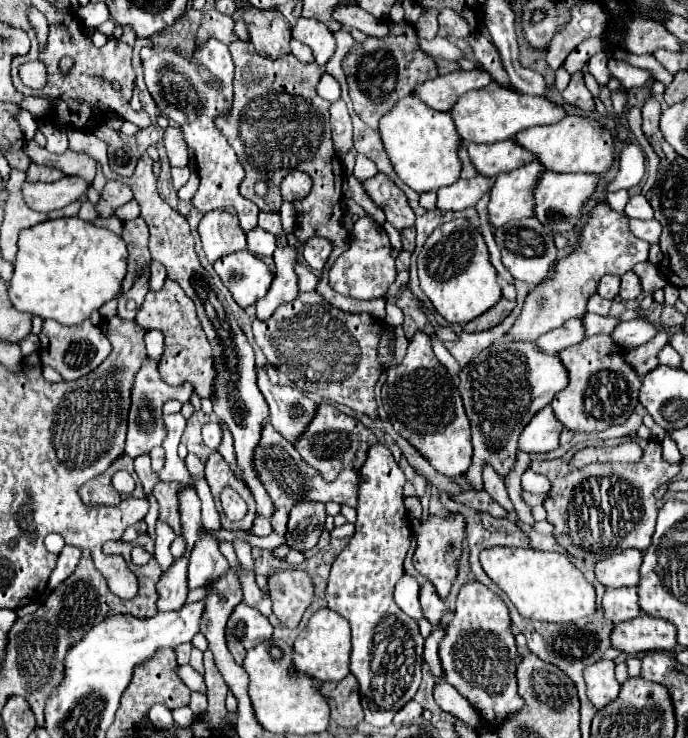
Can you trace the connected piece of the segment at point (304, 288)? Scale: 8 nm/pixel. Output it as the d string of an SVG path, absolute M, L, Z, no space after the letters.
M298 266L296 272L298 272L298 290L300 292L310 292L316 288L318 278L306 266Z

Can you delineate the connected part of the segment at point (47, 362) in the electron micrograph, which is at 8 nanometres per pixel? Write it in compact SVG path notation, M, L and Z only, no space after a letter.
M44 320L42 332L40 332L40 348L38 356L44 366L52 366L62 374L64 380L78 380L98 368L110 354L112 346L106 336L106 330L102 324L92 324L92 320L86 320L78 326L62 326L54 320Z

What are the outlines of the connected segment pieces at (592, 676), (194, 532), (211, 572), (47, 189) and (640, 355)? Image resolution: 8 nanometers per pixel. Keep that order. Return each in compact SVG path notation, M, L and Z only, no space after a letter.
M600 660L592 666L586 666L584 670L584 680L588 684L588 698L598 710L608 706L620 694L620 682L614 676L614 666L616 664L612 660Z
M184 488L178 494L178 504L180 504L180 518L182 518L182 538L186 540L186 550L192 550L194 542L198 540L198 530L202 528L200 498L194 489Z
M200 530L200 540L196 542L192 556L190 556L190 566L188 566L188 586L190 588L200 588L220 574L224 574L228 568L228 560L222 556L218 542L206 532Z
M64 176L58 182L22 182L24 202L38 212L52 212L68 206L86 194L88 182L78 176Z
M660 330L652 342L646 342L638 348L626 350L626 362L638 372L640 378L644 378L650 370L654 370L658 366L658 352L662 350L662 346L668 342L668 330Z

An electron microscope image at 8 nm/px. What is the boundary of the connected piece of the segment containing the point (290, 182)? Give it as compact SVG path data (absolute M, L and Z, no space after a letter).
M292 170L280 184L282 198L288 202L302 200L310 192L310 188L312 188L312 178L302 170Z

